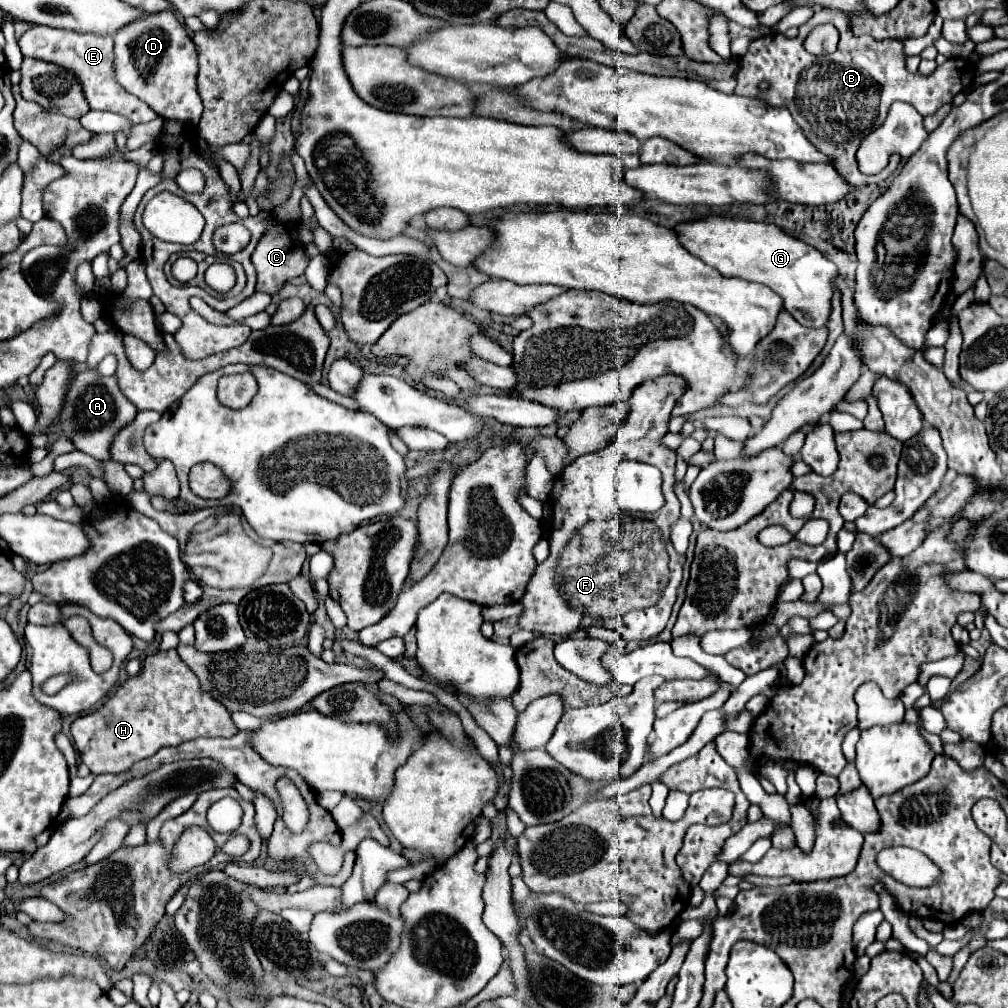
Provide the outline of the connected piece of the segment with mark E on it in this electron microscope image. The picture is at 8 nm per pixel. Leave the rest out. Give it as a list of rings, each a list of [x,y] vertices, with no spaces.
[[[32,26],[20,40],[20,50],[24,56],[40,58],[48,62],[56,62],[58,66],[70,68],[78,74],[80,84],[84,86],[86,100],[92,110],[108,110],[116,112],[120,116],[130,118],[134,124],[150,122],[158,118],[154,110],[150,110],[148,104],[132,98],[116,80],[114,74],[114,40],[112,36],[100,36],[100,34],[84,34],[76,30],[64,30],[64,28],[48,28],[48,26]]]

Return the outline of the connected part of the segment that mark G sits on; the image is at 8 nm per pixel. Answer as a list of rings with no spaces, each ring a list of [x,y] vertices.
[[[708,216],[702,220],[682,222],[674,228],[674,232],[690,254],[702,258],[724,276],[738,276],[770,286],[782,298],[784,310],[788,310],[802,326],[826,326],[838,270],[816,248],[784,234],[776,224],[746,218]]]

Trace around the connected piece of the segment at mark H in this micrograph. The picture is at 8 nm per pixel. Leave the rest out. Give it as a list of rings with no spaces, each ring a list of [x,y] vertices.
[[[176,650],[146,656],[144,668],[138,676],[122,682],[114,696],[96,712],[80,716],[72,722],[72,738],[76,750],[80,754],[80,760],[90,768],[92,774],[120,774],[126,772],[134,762],[150,758],[164,746],[178,746],[194,738],[230,738],[236,732],[238,728],[230,720],[226,706],[216,702],[212,694],[206,694],[206,690],[202,690],[196,674],[184,662],[180,662]]]

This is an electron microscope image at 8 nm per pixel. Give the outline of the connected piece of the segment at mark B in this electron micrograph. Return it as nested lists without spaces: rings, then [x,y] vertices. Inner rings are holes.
[[[818,10],[806,24],[800,26],[800,34],[796,38],[786,38],[782,34],[768,34],[750,42],[748,52],[740,58],[740,66],[736,72],[738,84],[734,94],[748,98],[762,98],[768,106],[788,108],[796,124],[802,128],[808,142],[818,148],[822,154],[832,158],[832,166],[836,172],[854,188],[876,184],[886,180],[896,166],[900,164],[900,156],[888,160],[888,166],[874,176],[864,176],[856,166],[856,150],[854,142],[864,140],[870,132],[874,132],[888,114],[888,108],[894,100],[902,100],[912,104],[922,116],[934,114],[942,104],[950,102],[954,94],[968,90],[974,82],[974,60],[952,58],[938,66],[930,76],[910,74],[906,70],[906,54],[902,40],[874,40],[874,38],[856,38],[850,28],[850,18],[842,10]],[[818,24],[834,24],[840,32],[840,44],[834,54],[814,56],[802,50],[802,42],[806,34]],[[766,80],[770,84],[768,92],[758,90],[758,82]]]

